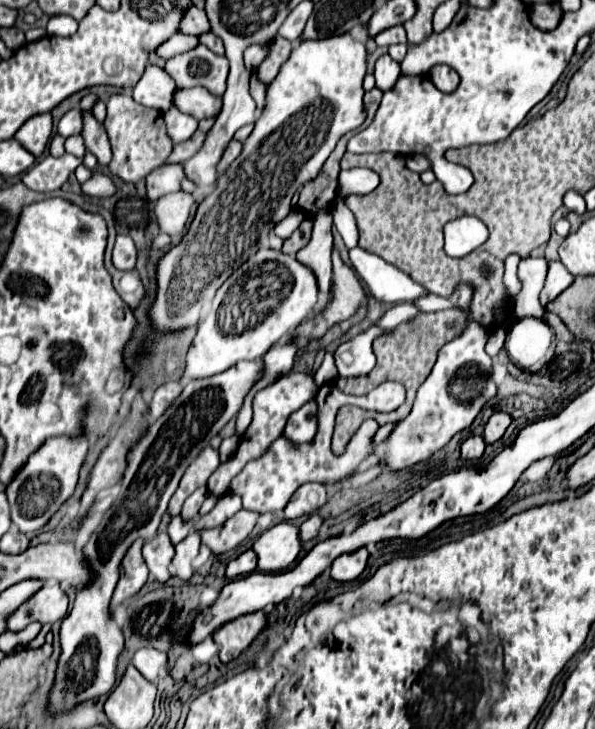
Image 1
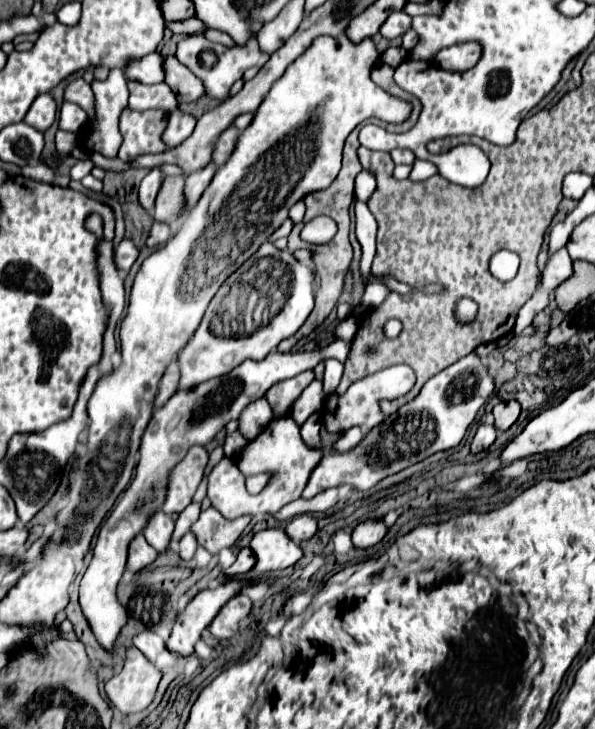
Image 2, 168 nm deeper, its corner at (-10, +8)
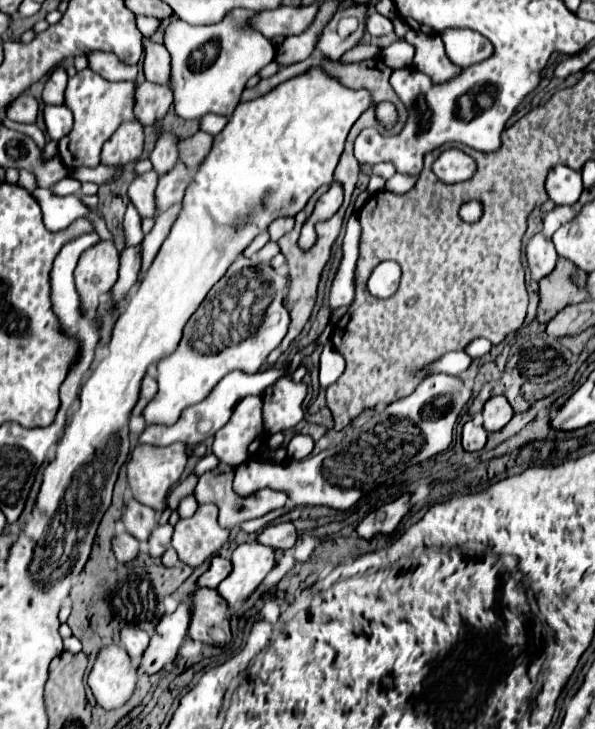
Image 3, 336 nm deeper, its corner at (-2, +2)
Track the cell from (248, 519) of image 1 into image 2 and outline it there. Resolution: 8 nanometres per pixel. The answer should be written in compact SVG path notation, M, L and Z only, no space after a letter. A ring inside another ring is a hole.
M210 507L200 513L200 519L192 525L192 531L198 537L198 543L206 547L212 555L216 555L220 553L220 549L232 547L240 539L250 521L252 521L250 515L242 515L230 521L222 517L220 511Z

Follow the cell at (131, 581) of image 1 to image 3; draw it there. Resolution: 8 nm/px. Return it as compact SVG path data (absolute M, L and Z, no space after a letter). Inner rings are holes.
M120 533L120 535L112 537L112 551L114 551L116 561L128 563L138 555L140 543L130 533Z

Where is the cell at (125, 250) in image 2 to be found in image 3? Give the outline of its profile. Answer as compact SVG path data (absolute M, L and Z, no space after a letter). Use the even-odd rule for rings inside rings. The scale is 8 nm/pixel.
M98 241L80 255L74 279L82 311L96 309L100 297L104 293L110 293L112 285L118 279L118 265L120 253L112 241Z

